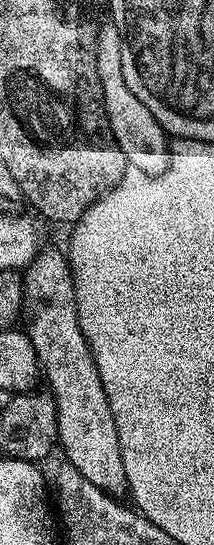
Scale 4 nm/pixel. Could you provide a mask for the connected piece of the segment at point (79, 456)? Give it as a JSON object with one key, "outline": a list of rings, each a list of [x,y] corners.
{"outline":[[[41,250],[29,267],[23,268],[24,292],[22,293],[22,309],[20,319],[23,330],[34,345],[36,359],[40,363],[43,378],[48,378],[47,390],[56,400],[58,413],[58,447],[64,450],[63,458],[71,463],[90,485],[98,485],[107,495],[123,496],[128,490],[126,473],[122,465],[122,449],[118,445],[118,429],[114,425],[114,415],[110,413],[110,405],[102,379],[98,377],[98,365],[90,353],[90,347],[82,329],[78,325],[78,305],[76,290],[72,280],[72,269],[68,265],[65,252]]]}

